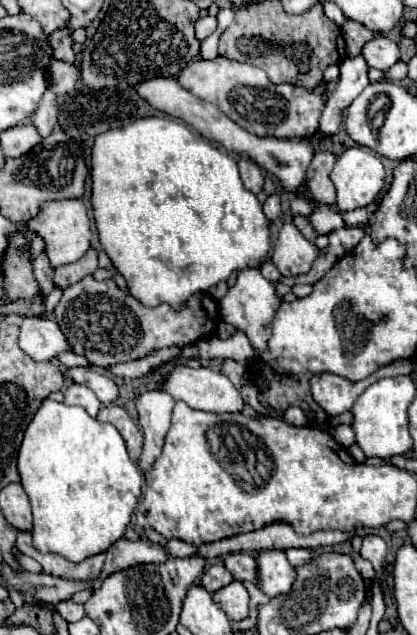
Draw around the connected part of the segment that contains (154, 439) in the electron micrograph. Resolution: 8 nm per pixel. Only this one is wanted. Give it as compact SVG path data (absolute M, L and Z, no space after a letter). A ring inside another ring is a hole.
M161 390L145 392L137 398L137 412L139 412L139 426L145 434L143 452L139 458L139 466L149 470L155 458L161 454L165 434L169 430L173 410L173 398Z

